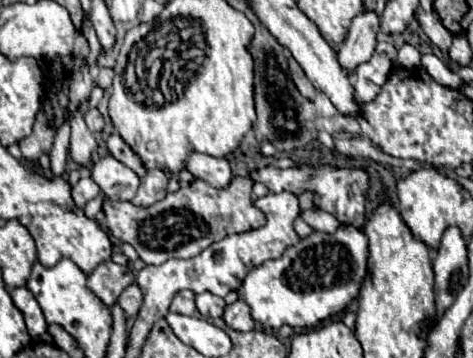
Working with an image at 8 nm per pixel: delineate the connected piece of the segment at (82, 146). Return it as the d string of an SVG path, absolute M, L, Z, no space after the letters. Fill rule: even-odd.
M87 101L79 109L79 117L71 119L71 145L69 145L69 155L75 163L87 165L93 159L93 151L97 147L95 135L87 129L85 119L81 115L87 113Z

